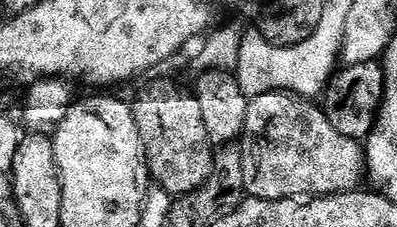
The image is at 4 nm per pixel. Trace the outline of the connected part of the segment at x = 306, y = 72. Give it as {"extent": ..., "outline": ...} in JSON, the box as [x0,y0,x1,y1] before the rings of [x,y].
{"extent":[235,31,338,99],"outline":[[[259,31],[248,32],[243,38],[235,70],[241,92],[248,99],[271,91],[284,91],[299,97],[318,96],[325,83],[322,77],[330,78],[334,74],[333,67],[338,62],[333,51],[319,49],[321,47],[317,47],[317,43],[310,43],[308,39],[291,47],[279,47],[267,42]]]}

